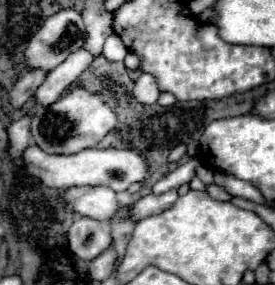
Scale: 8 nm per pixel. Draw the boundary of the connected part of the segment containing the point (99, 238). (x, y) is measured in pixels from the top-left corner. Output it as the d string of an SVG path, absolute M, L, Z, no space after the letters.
M92 218L76 220L68 230L68 246L72 254L82 260L94 260L106 248L110 248L112 236L106 222L98 222Z

